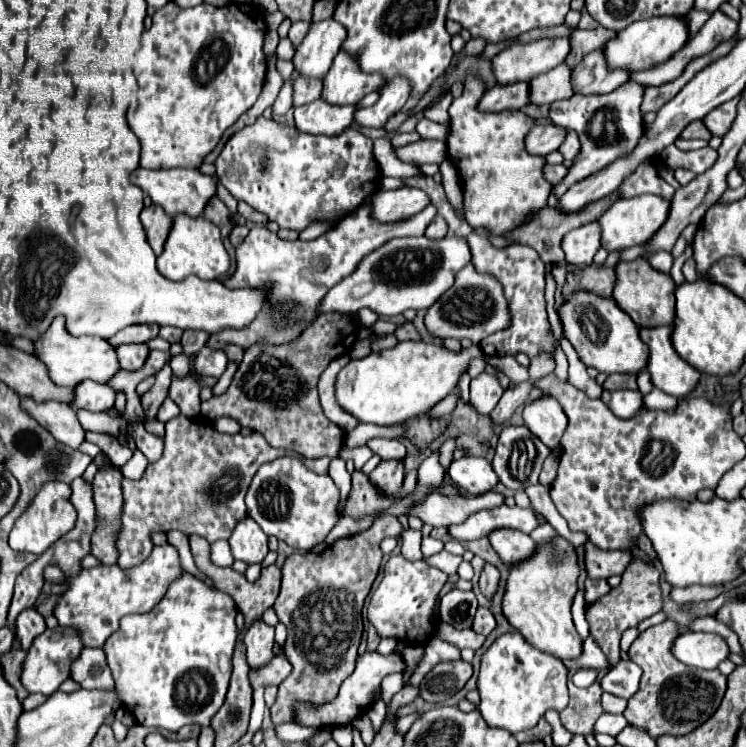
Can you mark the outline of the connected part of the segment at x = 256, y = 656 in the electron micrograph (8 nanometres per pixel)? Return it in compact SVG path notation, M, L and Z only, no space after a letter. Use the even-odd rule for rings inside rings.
M256 619L244 635L246 659L252 669L262 667L272 659L272 643L274 643L274 627L266 625L262 619Z

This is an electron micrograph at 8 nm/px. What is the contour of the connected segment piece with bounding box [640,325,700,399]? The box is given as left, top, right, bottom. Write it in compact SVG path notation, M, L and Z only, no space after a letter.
M664 325L654 329L640 329L640 337L650 347L648 373L654 387L676 399L686 399L698 387L700 373L692 365L684 363L680 355L676 355L672 327Z

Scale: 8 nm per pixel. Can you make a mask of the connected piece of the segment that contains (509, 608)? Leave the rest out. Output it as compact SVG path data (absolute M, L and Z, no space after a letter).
M558 537L552 545L540 545L536 557L510 567L506 595L502 601L502 611L510 625L520 631L532 647L554 655L560 661L578 659L582 655L582 637L578 635L570 615L572 599L578 589L578 573L574 547L566 539Z

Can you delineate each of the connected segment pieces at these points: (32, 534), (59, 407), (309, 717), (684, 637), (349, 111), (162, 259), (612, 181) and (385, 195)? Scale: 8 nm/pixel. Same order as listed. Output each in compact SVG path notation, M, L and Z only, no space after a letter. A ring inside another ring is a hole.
M60 481L46 483L42 491L38 491L38 495L32 499L24 515L16 521L8 541L10 547L14 551L28 551L34 555L42 555L52 543L56 543L62 535L72 531L76 525L76 509L70 503L70 493L72 493L70 485L66 483L60 483Z
M20 397L20 407L36 419L44 429L48 429L56 441L78 449L78 445L84 441L84 429L76 419L76 409L68 403L60 401L44 401L36 403L32 397Z
M398 641L396 649L388 655L380 655L378 651L364 651L356 659L356 669L354 673L342 683L340 693L332 703L294 703L294 721L304 727L314 727L314 729L330 729L330 727L344 727L350 725L358 715L364 715L366 709L374 703L376 693L380 691L380 683L386 675L392 673L406 673L406 661L402 657L402 651L408 645L404 641Z
M680 633L672 645L678 661L698 669L716 669L730 653L726 641L716 633Z
M322 99L312 101L294 111L296 129L312 135L336 137L352 125L354 107L328 107Z
M178 213L172 219L172 227L170 227L164 251L158 257L156 265L158 265L158 271L172 281L186 279L188 275L196 275L200 279L216 279L228 271L230 259L228 259L228 253L222 245L220 229L212 221L208 221L202 215L190 217L190 215Z
M618 159L604 171L598 171L596 175L590 175L588 179L572 185L558 199L558 209L562 213L574 213L586 207L588 203L610 195L616 189L616 183L620 183L620 179L624 179L624 175L628 175L628 171L632 171L634 165L636 159Z
M400 187L394 191L378 191L374 195L374 209L372 209L372 219L380 223L390 223L390 221L402 221L416 211L422 211L430 203L428 195L420 189L414 187Z

